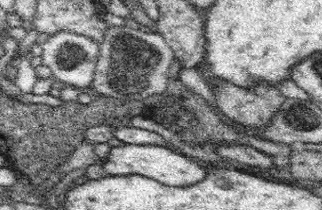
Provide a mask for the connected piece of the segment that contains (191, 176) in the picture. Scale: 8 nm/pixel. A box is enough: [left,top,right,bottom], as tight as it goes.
[101,144,208,187]

